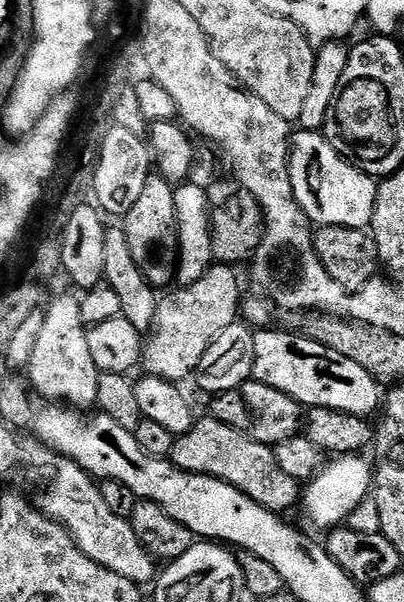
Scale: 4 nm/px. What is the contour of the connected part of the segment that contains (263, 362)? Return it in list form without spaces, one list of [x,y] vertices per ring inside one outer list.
[[[260,329],[254,335],[252,373],[255,382],[289,395],[304,409],[324,407],[328,411],[343,411],[349,417],[372,417],[368,415],[375,411],[377,414],[382,403],[382,387],[373,375],[362,369],[362,365],[303,334],[287,335],[284,331],[272,330]]]

